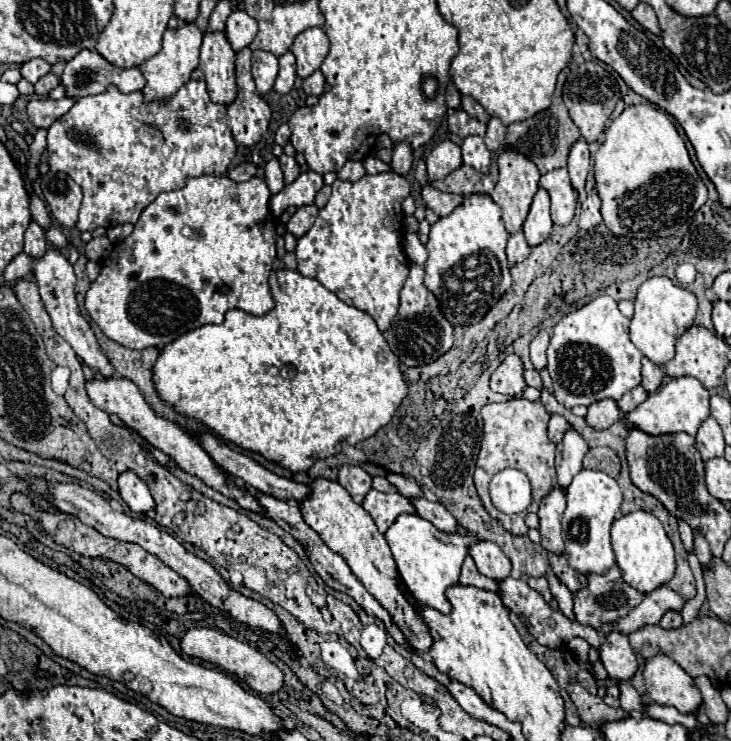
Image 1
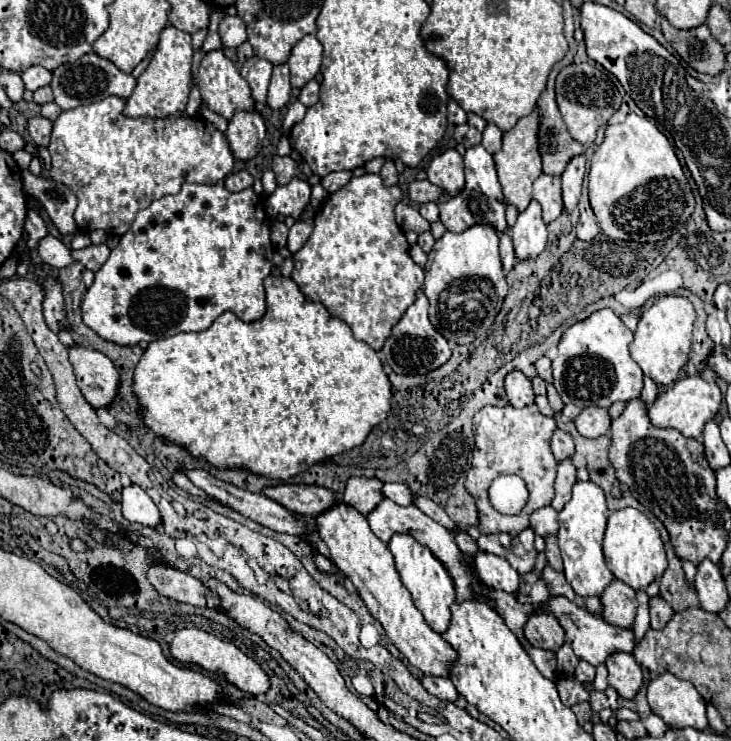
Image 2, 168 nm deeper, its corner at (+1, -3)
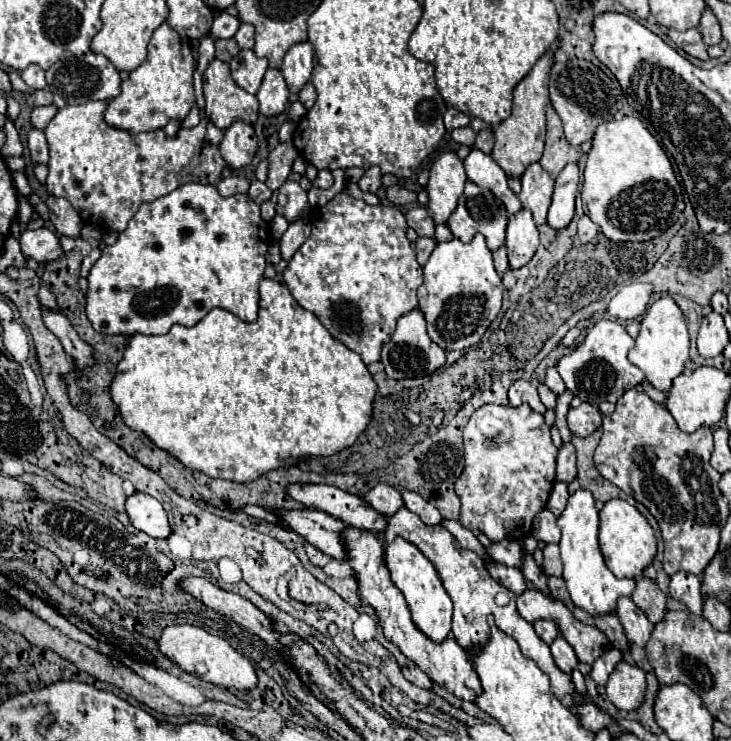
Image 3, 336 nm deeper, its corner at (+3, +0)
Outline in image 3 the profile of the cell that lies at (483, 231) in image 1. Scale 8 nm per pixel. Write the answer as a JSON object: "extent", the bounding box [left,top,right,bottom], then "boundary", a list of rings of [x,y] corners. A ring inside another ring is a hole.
{"extent":[417,234,503,350],"boundary":[[[477,234],[471,242],[453,238],[451,242],[437,244],[429,262],[423,268],[423,284],[417,290],[419,310],[427,322],[429,338],[443,350],[465,350],[481,340],[489,324],[501,310],[503,284],[493,268],[491,250],[485,238]]]}

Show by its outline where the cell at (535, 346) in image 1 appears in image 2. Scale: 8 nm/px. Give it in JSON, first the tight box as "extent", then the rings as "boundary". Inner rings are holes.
{"extent":[535,357,551,383],"boundary":[[[539,357],[537,363],[535,363],[535,367],[537,367],[539,377],[541,377],[543,381],[551,383],[551,359],[549,359],[549,357]]]}

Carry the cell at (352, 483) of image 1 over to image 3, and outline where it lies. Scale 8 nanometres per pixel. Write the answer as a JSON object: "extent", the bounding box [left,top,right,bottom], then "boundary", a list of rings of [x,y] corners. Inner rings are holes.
{"extent":[363,484,405,516],"boundary":[[[377,484],[375,488],[371,488],[365,496],[363,496],[377,512],[385,514],[385,516],[393,516],[405,502],[399,490],[395,490],[393,486],[387,484]]]}

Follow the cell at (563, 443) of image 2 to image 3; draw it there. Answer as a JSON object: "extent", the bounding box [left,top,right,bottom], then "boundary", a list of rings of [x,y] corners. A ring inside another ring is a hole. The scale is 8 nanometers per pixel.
{"extent":[557,444,577,484],"boundary":[[[563,444],[557,456],[557,480],[571,484],[575,478],[577,478],[577,466],[575,466],[573,444]]]}

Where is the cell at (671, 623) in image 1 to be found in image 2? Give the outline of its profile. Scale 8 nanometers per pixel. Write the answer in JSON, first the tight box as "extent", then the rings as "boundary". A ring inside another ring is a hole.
{"extent":[649,597,673,629],"boundary":[[[661,597],[649,599],[649,611],[651,611],[651,629],[663,629],[673,617],[673,609]]]}

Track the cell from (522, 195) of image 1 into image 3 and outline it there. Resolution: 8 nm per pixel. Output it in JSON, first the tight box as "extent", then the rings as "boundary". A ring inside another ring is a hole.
{"extent":[491,52,555,178],"boundary":[[[545,52],[535,62],[531,72],[523,80],[519,80],[513,90],[513,112],[495,128],[495,146],[491,156],[505,170],[505,174],[511,174],[515,178],[521,178],[525,166],[529,166],[529,162],[537,162],[545,148],[545,106],[549,102],[547,78],[553,60],[555,56],[551,52]]]}

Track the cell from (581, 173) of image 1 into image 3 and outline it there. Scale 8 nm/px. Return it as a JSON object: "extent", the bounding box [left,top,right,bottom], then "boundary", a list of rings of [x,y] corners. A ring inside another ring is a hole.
{"extent":[547,164,579,230],"boundary":[[[567,164],[555,178],[553,200],[547,214],[547,224],[553,230],[563,230],[573,220],[577,188],[579,188],[579,168],[577,164]]]}

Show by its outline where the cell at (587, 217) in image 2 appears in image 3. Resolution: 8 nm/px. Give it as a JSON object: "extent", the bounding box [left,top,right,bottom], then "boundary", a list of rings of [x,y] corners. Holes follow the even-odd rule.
{"extent":[577,216,599,244],"boundary":[[[581,216],[581,218],[579,218],[579,232],[577,232],[577,234],[579,234],[581,244],[591,242],[591,240],[597,236],[597,232],[599,232],[599,226],[593,224],[589,216]]]}

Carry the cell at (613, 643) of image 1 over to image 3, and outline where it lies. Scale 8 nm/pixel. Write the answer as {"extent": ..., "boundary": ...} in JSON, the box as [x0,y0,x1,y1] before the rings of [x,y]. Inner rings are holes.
{"extent":[605,662,645,710],"boundary":[[[619,662],[605,686],[607,698],[619,710],[637,710],[645,700],[645,672],[633,664]]]}

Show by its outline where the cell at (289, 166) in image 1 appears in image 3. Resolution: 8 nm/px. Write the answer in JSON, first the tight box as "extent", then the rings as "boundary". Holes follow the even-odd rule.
{"extent":[267,142,299,190],"boundary":[[[281,142],[271,154],[269,154],[269,178],[267,178],[267,186],[271,190],[277,190],[287,176],[291,174],[291,166],[293,160],[299,156],[297,148],[293,146],[293,142]]]}

